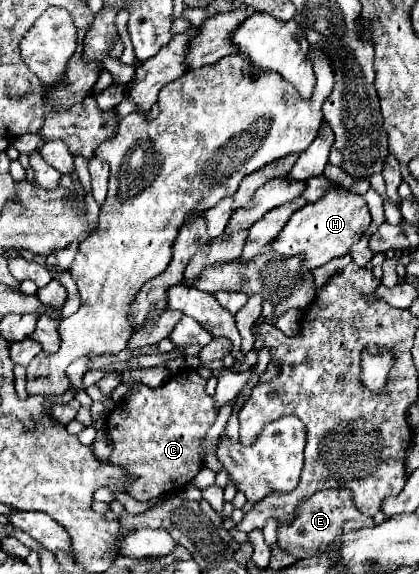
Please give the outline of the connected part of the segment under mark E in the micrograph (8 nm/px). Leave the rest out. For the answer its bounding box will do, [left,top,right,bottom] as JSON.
[277,488,375,558]

